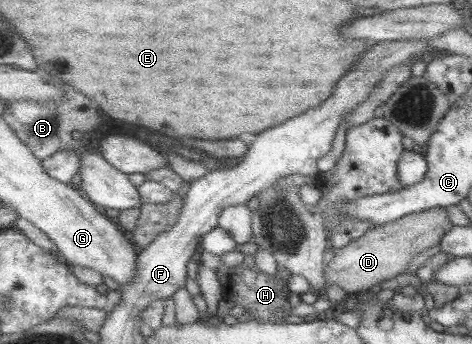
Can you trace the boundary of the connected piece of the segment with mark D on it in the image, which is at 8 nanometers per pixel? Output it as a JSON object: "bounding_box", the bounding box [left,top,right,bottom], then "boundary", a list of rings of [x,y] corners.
{"bounding_box":[325,207,455,293],"boundary":[[[435,207],[407,215],[381,227],[370,228],[360,239],[335,250],[334,257],[325,266],[329,285],[338,285],[346,292],[356,293],[367,291],[376,284],[380,286],[380,283],[398,277],[400,273],[408,271],[416,255],[432,249],[434,245],[439,245],[446,232],[453,229],[455,225],[453,219],[449,217],[448,208]]]}

